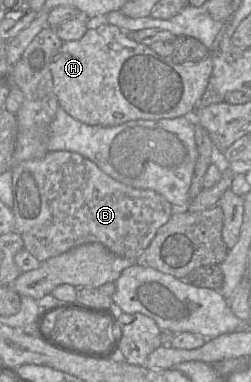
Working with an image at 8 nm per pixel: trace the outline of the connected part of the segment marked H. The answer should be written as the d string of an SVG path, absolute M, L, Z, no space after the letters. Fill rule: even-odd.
M107 23L87 29L79 40L64 42L50 59L49 69L53 77L54 93L61 108L82 123L112 127L139 119L190 116L206 90L213 63L207 55L197 63L176 64L171 57L158 55L149 46L131 39L127 32Z

